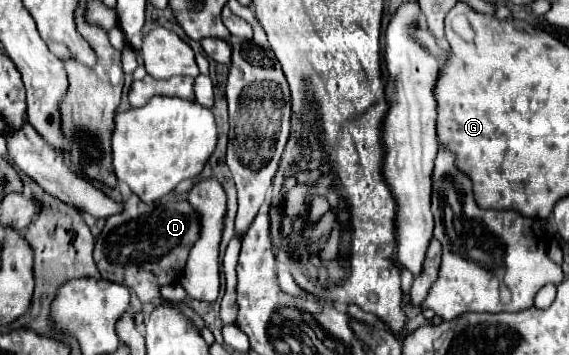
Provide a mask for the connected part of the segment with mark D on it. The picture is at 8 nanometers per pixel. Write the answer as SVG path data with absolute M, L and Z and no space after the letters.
M131 193L125 201L125 211L121 211L121 215L111 215L105 221L93 257L103 279L125 283L135 291L141 303L151 303L151 297L159 297L163 285L175 285L181 281L187 255L199 239L199 231L199 215L187 199L171 195L157 203L143 203Z

